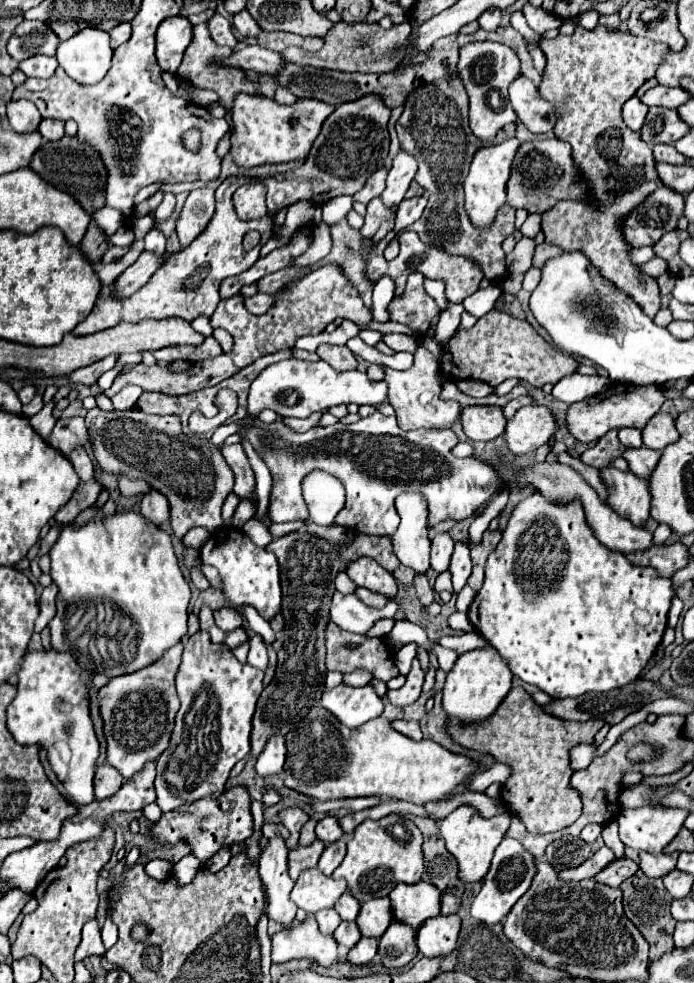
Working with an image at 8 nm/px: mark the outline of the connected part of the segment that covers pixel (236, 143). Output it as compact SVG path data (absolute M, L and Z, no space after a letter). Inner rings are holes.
M238 93L232 103L232 133L230 133L230 155L238 167L258 167L288 163L294 159L306 159L314 139L318 137L322 123L334 111L332 105L316 99L298 99L293 105L280 105L274 99L262 95ZM290 119L300 119L296 129L290 127Z

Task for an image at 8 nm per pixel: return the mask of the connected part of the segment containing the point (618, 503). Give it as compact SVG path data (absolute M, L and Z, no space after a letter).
M616 467L602 469L602 479L608 487L608 505L624 519L638 527L644 527L650 517L652 495L648 491L648 481L636 477L634 473L618 471Z

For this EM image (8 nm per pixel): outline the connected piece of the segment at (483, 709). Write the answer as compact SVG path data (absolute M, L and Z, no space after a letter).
M474 649L458 657L454 669L446 675L444 695L442 695L442 711L448 721L460 721L460 725L482 723L492 717L492 711L500 707L504 697L512 687L512 671L502 661L496 649Z

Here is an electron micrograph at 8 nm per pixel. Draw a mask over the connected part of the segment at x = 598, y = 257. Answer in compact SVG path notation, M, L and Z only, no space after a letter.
M598 25L592 31L586 31L582 27L576 27L572 35L558 35L554 39L540 39L540 49L544 51L548 65L542 77L540 95L556 105L558 121L554 127L554 133L558 139L568 141L572 145L572 159L576 169L580 171L582 181L588 185L588 201L558 201L552 209L548 209L542 215L542 233L546 235L546 243L558 245L564 251L582 251L590 257L590 261L596 265L596 269L616 283L622 291L626 291L640 307L642 311L654 319L654 315L660 309L660 289L656 279L650 275L644 275L636 263L632 263L630 251L632 245L622 235L622 223L632 213L632 209L640 207L652 191L656 191L660 185L660 177L656 175L656 161L652 157L652 149L640 139L638 131L628 131L624 127L622 119L622 105L634 97L638 87L642 87L648 79L656 75L656 67L664 61L664 55L668 55L668 45L654 43L644 37L634 37L628 31L612 29L606 25Z

